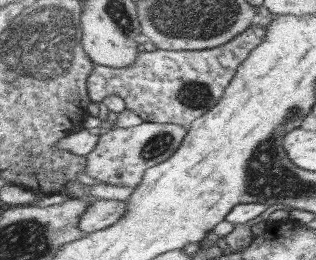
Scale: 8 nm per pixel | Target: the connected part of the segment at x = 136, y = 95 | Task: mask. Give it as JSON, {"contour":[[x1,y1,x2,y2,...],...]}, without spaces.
{"contour":[[256,22,233,41,213,49,142,49,136,64,124,69,97,65,89,78,91,98,102,102,106,96,117,94,123,97,128,109,140,114,146,122,179,124,190,129,195,120,202,118,223,100,240,67,266,40,268,27,259,26]]}

